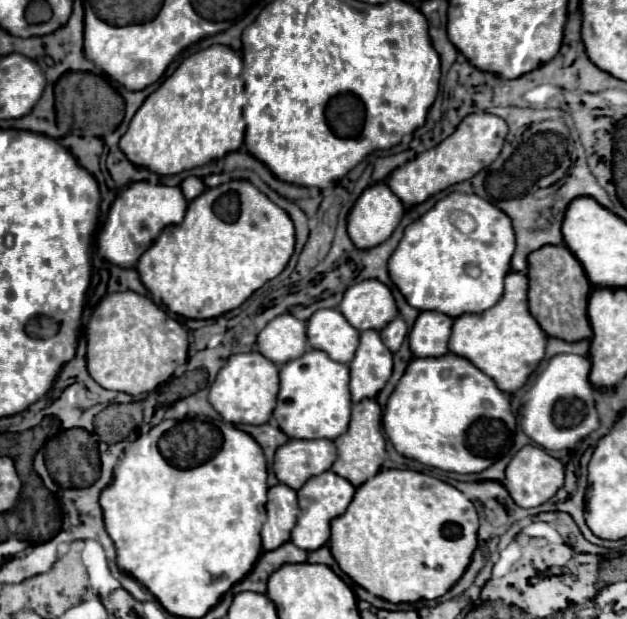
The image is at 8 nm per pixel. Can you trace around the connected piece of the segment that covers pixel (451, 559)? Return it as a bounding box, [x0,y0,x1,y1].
[330,469,478,603]

